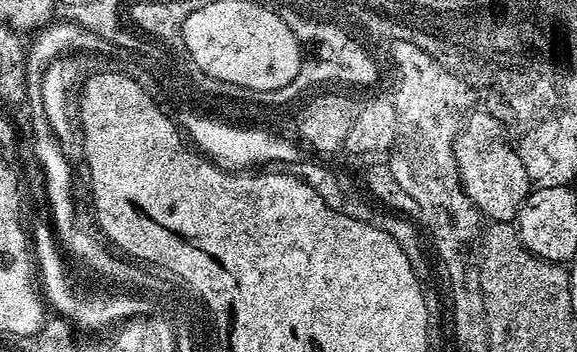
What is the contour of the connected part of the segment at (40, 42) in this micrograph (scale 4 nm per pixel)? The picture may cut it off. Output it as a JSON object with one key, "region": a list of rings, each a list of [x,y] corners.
{"region":[[[55,20],[47,26],[43,26],[33,35],[34,40],[29,41],[28,57],[26,60],[26,97],[27,107],[30,106],[32,116],[32,132],[34,140],[30,144],[31,151],[34,152],[39,164],[43,170],[44,182],[46,186],[46,199],[48,212],[52,221],[52,228],[57,235],[59,245],[64,249],[67,244],[72,243],[72,237],[77,233],[78,228],[74,222],[76,206],[74,204],[74,194],[72,192],[72,168],[67,158],[68,154],[60,145],[44,110],[42,102],[42,82],[48,65],[58,57],[71,52],[100,52],[104,46],[107,46],[107,39],[102,38],[92,31],[86,29],[75,20]]]}

